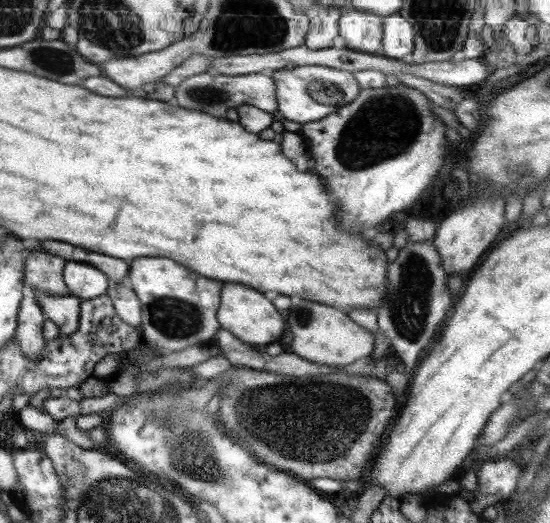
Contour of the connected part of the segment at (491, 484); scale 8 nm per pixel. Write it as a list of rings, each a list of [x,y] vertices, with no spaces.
[[[498,458],[480,464],[476,473],[478,488],[475,494],[496,496],[507,502],[517,489],[523,469],[510,458]]]

